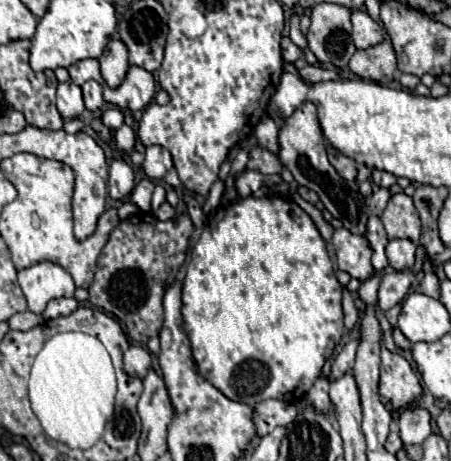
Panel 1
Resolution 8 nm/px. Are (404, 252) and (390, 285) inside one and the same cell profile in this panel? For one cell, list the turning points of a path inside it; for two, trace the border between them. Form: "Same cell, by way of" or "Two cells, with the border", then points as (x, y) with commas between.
Two cells, with the border (395, 270), (406, 271), (414, 265), (417, 244)

